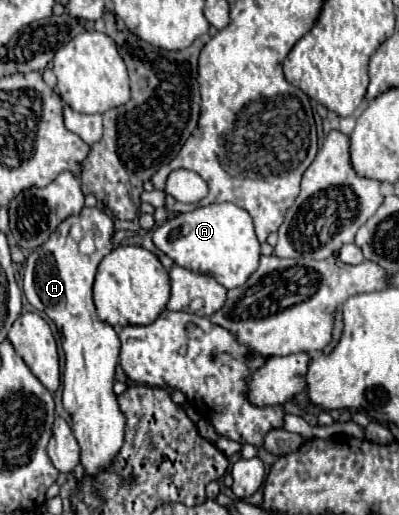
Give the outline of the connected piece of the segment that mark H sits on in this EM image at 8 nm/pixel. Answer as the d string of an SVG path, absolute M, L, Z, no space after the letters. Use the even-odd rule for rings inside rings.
M83 207L81 213L61 221L57 231L31 251L23 273L27 301L35 309L47 313L61 331L61 347L65 351L63 407L73 419L73 431L81 447L81 463L89 475L109 467L109 461L113 461L123 445L125 427L125 417L113 393L121 343L115 329L99 319L93 303L95 273L101 259L113 251L113 235L113 217L107 215L103 207Z

